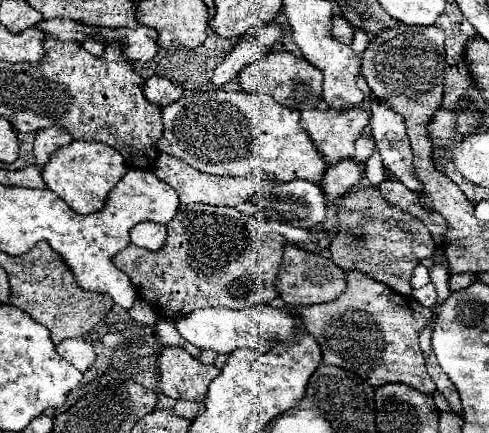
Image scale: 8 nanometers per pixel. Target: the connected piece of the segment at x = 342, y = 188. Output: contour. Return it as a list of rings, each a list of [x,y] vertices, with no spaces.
[[[353,158],[341,160],[327,168],[319,184],[323,192],[329,196],[329,200],[335,200],[343,196],[347,190],[351,190],[353,186],[357,186],[363,178],[363,172],[365,172],[365,164],[357,164]]]

